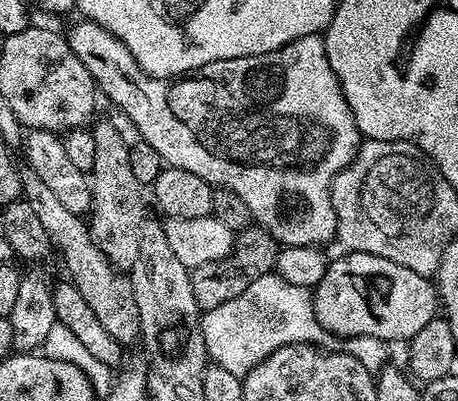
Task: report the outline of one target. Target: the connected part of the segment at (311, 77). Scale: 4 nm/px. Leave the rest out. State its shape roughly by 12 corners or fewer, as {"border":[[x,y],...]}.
{"border":[[91,21],[99,94],[280,247],[337,238],[362,136],[320,35],[154,79]]}

